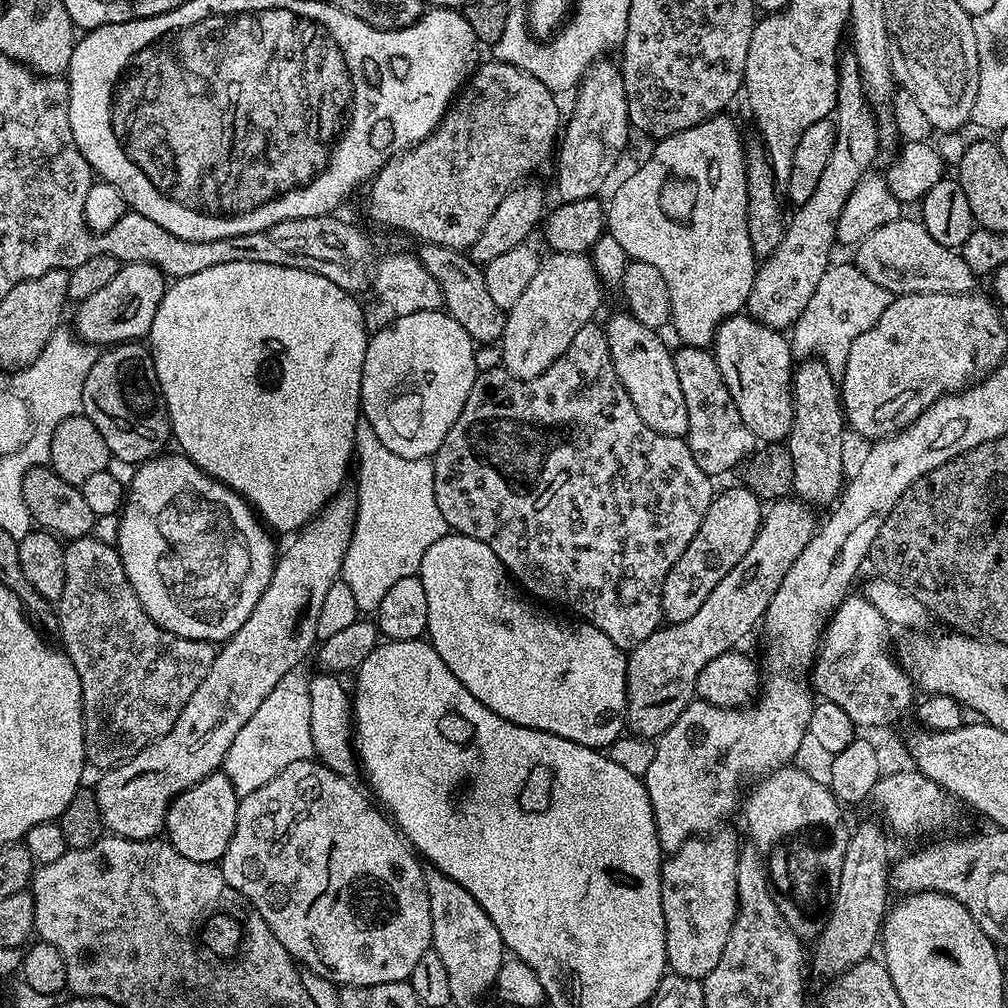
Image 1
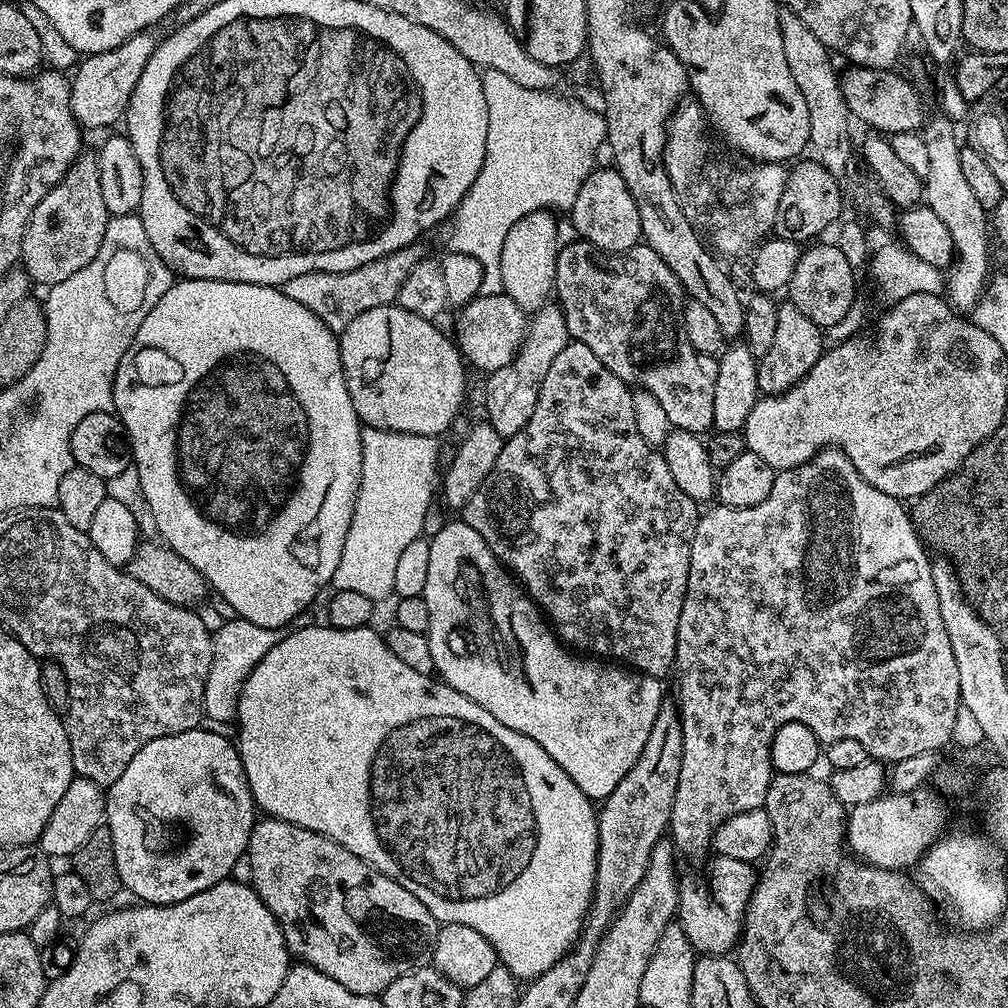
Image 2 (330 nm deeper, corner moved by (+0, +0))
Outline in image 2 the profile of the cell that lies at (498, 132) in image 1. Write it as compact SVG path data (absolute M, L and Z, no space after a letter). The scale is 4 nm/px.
M420 246L394 250L366 266L358 266L349 272L307 272L298 278L290 278L282 286L286 298L294 298L301 306L306 306L325 324L331 332L344 332L358 314L374 310L374 306L386 306L399 301L402 282L414 270L419 260L425 259L426 252Z

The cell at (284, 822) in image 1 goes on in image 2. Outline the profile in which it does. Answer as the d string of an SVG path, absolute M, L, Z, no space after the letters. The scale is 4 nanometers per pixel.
M257 819L250 834L246 864L252 867L251 887L256 889L257 894L262 898L262 902L266 902L270 914L274 914L274 918L284 935L289 953L297 961L308 964L314 970L326 974L326 978L334 978L338 982L338 986L346 986L346 990L350 990L354 994L379 997L380 993L386 990L386 986L390 986L390 982L394 982L394 978L398 978L407 972L413 972L415 968L425 967L431 961L438 922L430 914L430 910L426 906L422 906L422 902L418 902L418 898L414 898L414 894L410 894L410 890L403 888L397 880L391 880L386 874L372 868L362 858L350 854L350 850L346 850L329 836L324 836L321 832L314 830L306 830L302 826L294 826L285 820Z

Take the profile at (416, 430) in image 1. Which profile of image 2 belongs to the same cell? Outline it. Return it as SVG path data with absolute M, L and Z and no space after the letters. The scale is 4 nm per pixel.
M399 303L386 306L374 306L374 310L366 310L366 314L358 314L350 326L346 326L344 332L339 333L340 357L342 358L342 370L346 374L346 390L350 390L350 402L354 402L354 410L358 414L361 425L388 430L390 432L405 432L406 434L418 434L419 436L439 437L456 420L460 407L464 404L464 368L466 361L460 354L460 349L440 328L435 328L433 321L426 316L419 316L410 310L401 308Z

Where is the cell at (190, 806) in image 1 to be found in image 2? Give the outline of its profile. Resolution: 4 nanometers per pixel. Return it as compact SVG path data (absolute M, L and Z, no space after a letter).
M208 726L191 728L182 734L170 734L166 738L154 738L154 742L146 742L134 758L130 758L130 766L122 770L122 778L107 789L106 826L110 830L110 838L114 838L114 862L118 862L118 874L121 885L128 888L137 897L137 901L145 904L173 904L186 898L194 898L194 894L202 894L202 890L210 890L218 882L229 879L236 868L236 863L245 859L250 842L250 834L258 819L258 809L252 800L252 791L246 782L246 774L242 766L240 749L232 744L220 732L211 732Z

